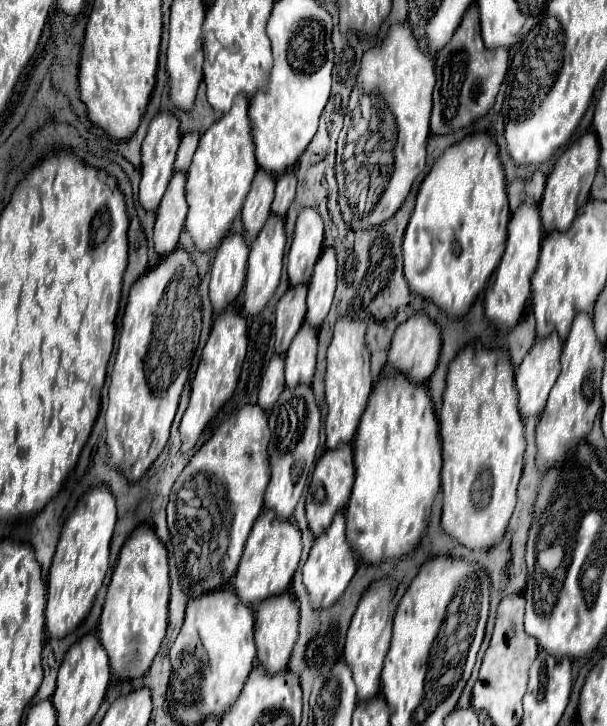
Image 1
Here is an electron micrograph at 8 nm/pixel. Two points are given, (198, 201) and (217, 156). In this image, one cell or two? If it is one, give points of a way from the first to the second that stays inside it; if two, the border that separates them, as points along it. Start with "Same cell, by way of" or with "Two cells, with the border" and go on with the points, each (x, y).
Same cell, by way of (212, 190)

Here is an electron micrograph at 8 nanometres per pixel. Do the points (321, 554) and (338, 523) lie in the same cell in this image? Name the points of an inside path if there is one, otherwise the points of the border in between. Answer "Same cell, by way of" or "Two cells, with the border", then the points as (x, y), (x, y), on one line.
Same cell, by way of (331, 540)

